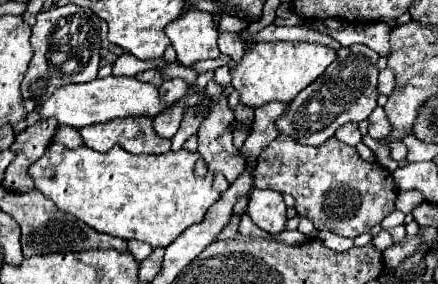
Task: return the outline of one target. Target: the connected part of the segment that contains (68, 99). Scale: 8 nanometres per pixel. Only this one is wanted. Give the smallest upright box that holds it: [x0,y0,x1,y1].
[36,78,168,128]

